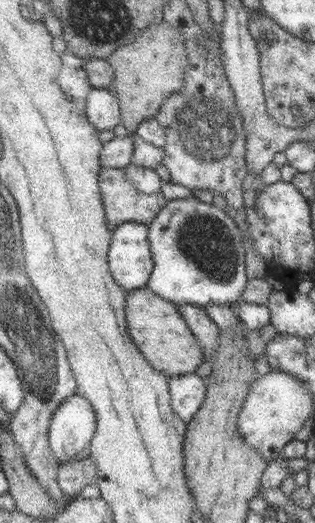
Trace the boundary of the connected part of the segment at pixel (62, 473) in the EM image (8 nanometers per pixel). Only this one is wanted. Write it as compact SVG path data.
M75 459L73 462L60 464L58 481L65 494L77 498L87 485L97 484L99 467L97 463L86 459Z

